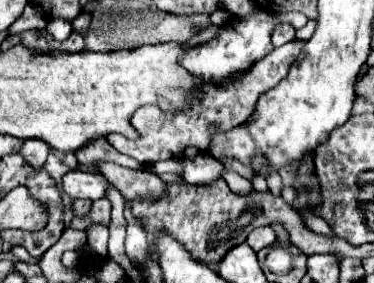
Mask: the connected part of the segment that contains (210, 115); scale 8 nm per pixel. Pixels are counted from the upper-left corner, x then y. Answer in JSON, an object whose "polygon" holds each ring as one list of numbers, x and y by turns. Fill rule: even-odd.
{"polygon":[[294,38,292,42,274,48,266,58,262,58,260,62,256,62,252,66,252,70,244,76,244,80,236,82,236,84,228,84,222,88,206,88,202,98,192,102,192,106,184,112,162,112,156,106,146,106,140,112,134,114,132,124,140,130,140,138,138,140,128,140,124,136,118,134,110,134,106,140,122,154,136,158,138,162,146,162,146,164,154,164,158,160,168,160,168,158,190,158,196,156,200,152,206,150,210,138,208,138,208,124,216,122,220,124,224,130,230,130,238,124,242,124,250,114,252,108,258,100,258,96,270,88,274,88,292,68,292,62,296,62,296,54,300,54,300,46,304,46,306,40,298,40]]}

